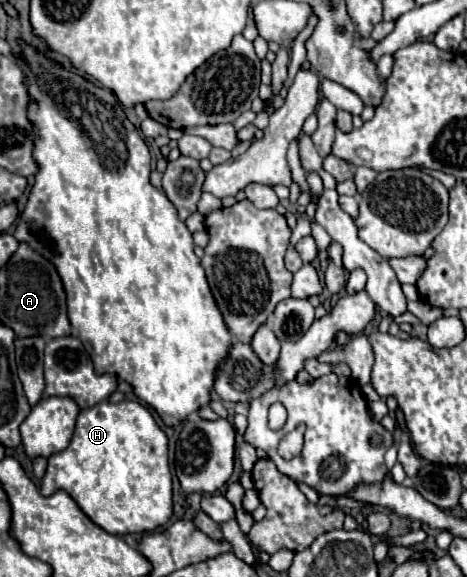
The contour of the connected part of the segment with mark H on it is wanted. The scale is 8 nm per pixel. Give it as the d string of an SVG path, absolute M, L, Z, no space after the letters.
M100 402L88 410L82 410L78 420L76 420L76 432L72 436L72 442L66 450L62 452L56 452L48 458L48 468L46 468L46 474L42 478L42 484L40 484L40 492L44 496L50 496L58 490L66 490L76 502L78 506L84 510L84 514L94 522L98 524L100 528L104 528L106 532L110 534L118 534L118 536L124 536L124 534L140 534L140 532L150 532L150 530L156 530L158 526L164 526L170 516L172 516L172 474L170 474L170 468L168 468L168 438L166 434L158 428L158 424L154 422L152 414L138 402L118 402L118 404L110 404L110 402Z

